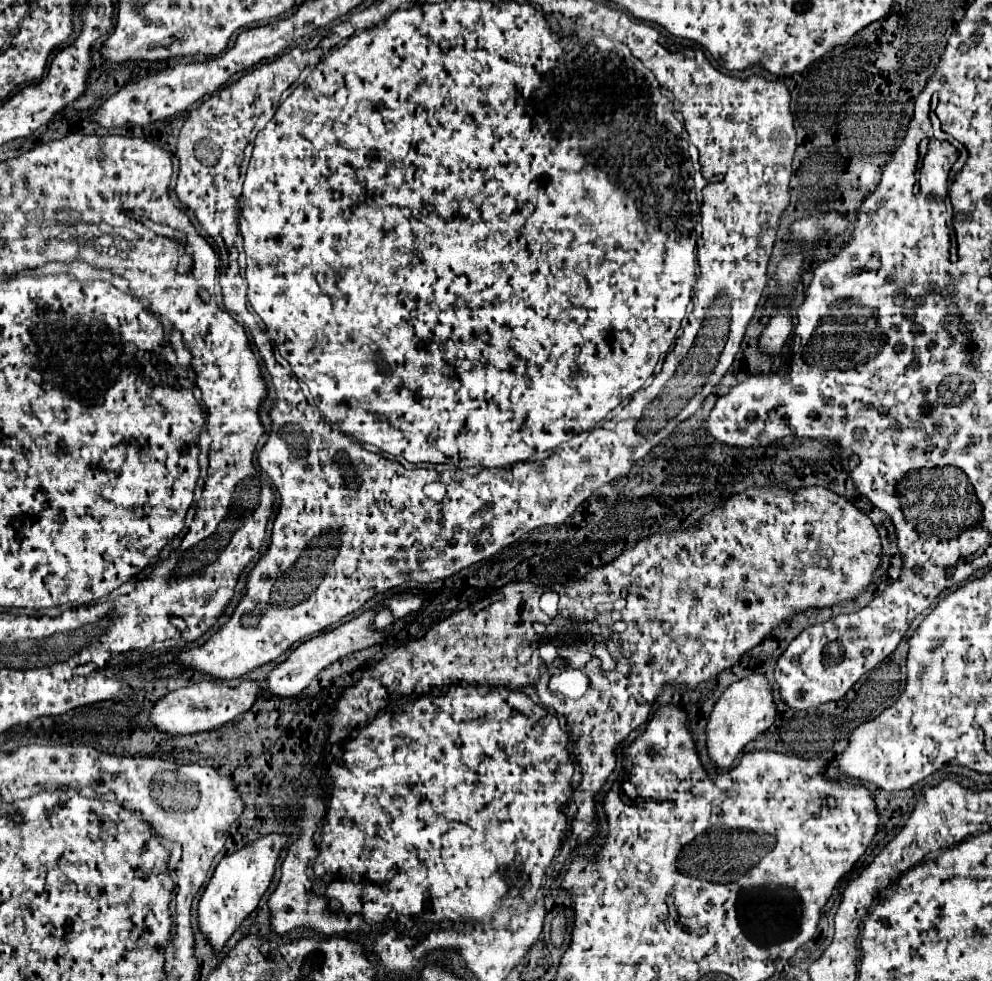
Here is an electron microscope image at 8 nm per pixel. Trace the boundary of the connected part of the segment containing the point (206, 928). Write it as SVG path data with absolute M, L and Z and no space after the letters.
M267 834L243 846L241 850L223 856L221 862L217 864L213 878L199 902L199 926L215 950L221 950L229 936L239 928L239 924L257 908L261 896L265 894L273 880L275 864L285 842L287 836L283 834Z

